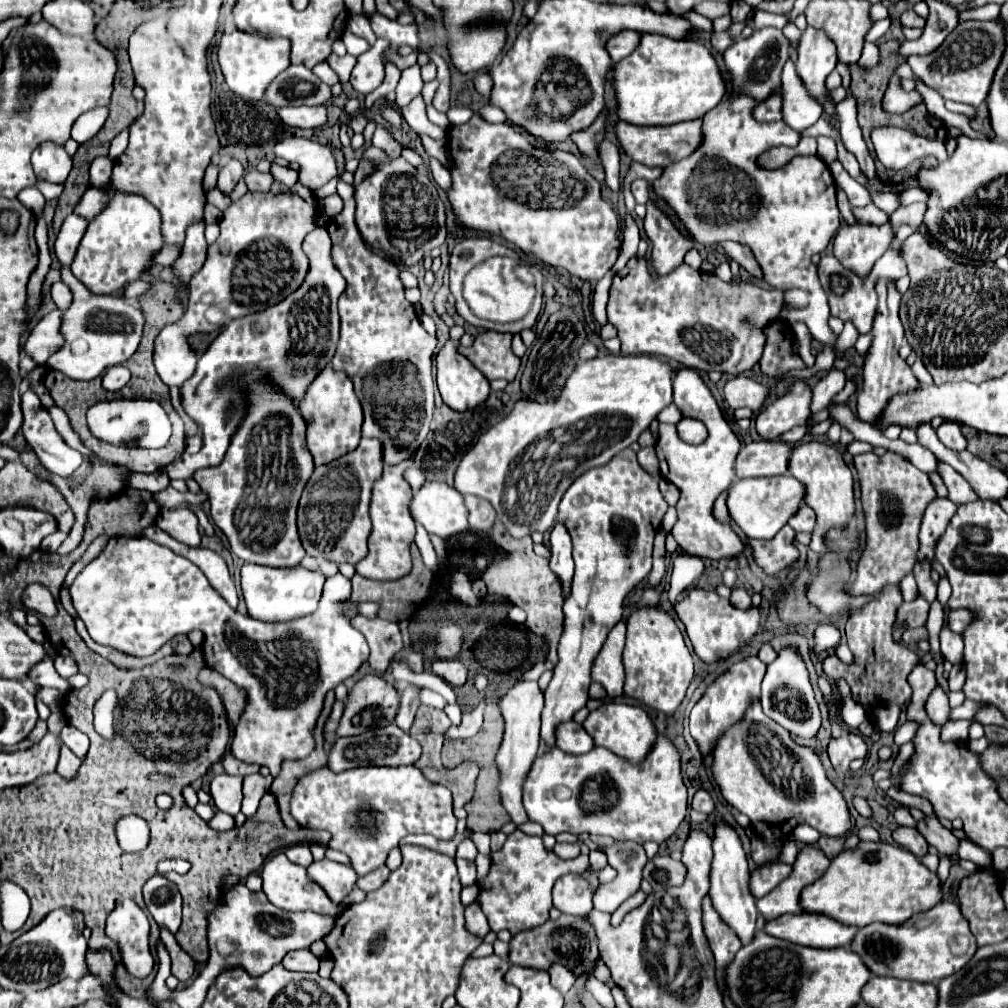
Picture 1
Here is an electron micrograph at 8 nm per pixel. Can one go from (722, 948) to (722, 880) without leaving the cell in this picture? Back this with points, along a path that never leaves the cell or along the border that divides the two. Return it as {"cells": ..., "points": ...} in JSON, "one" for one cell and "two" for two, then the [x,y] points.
{"cells":"two","points":[[708,895],[711,897],[716,913],[719,913],[719,916],[732,928],[732,931],[736,932],[736,935],[741,939],[742,945]]}

